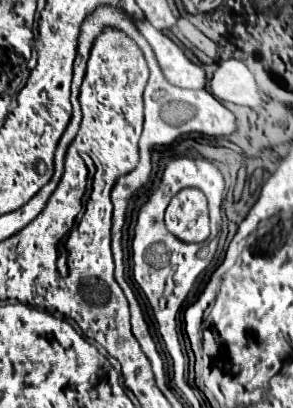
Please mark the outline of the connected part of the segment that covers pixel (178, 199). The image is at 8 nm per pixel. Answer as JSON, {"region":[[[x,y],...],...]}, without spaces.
{"region":[[[182,189],[166,209],[168,231],[184,243],[202,243],[210,235],[206,195],[200,189]]]}

